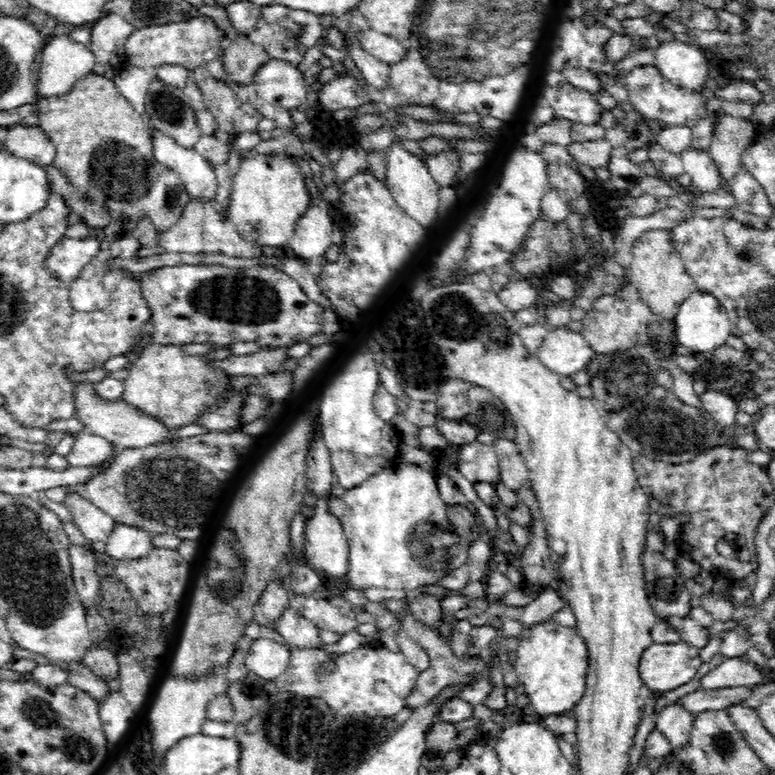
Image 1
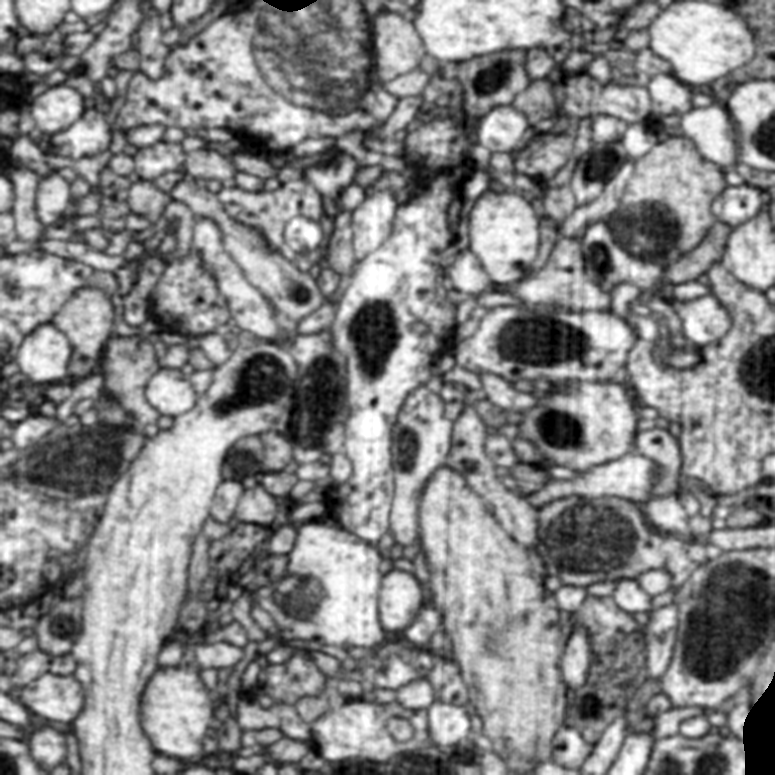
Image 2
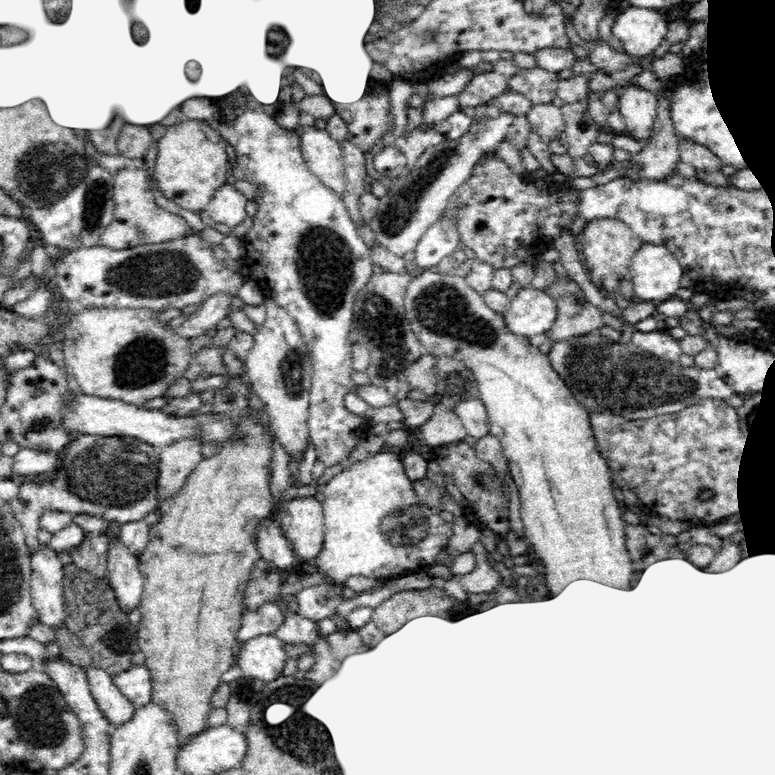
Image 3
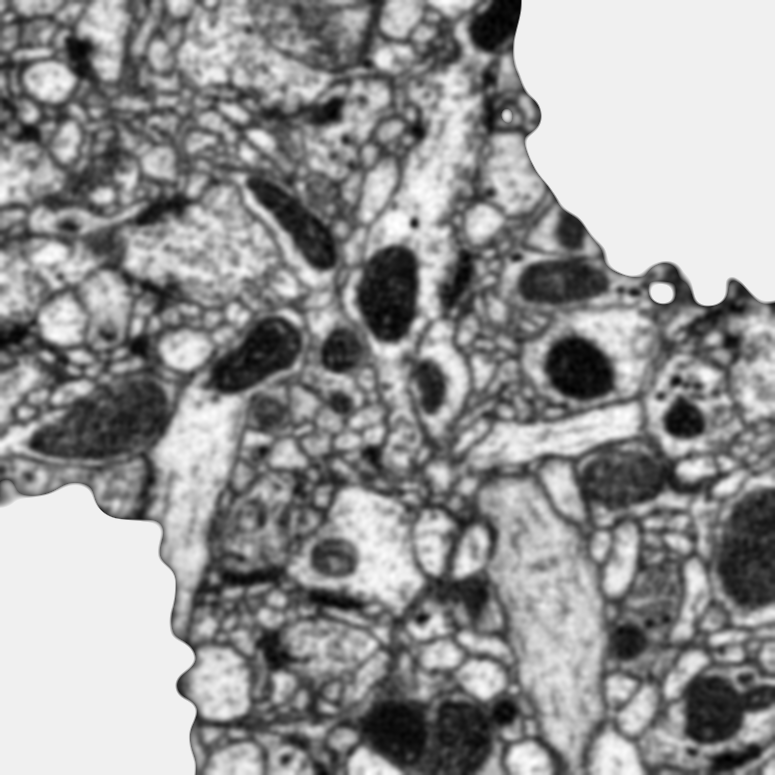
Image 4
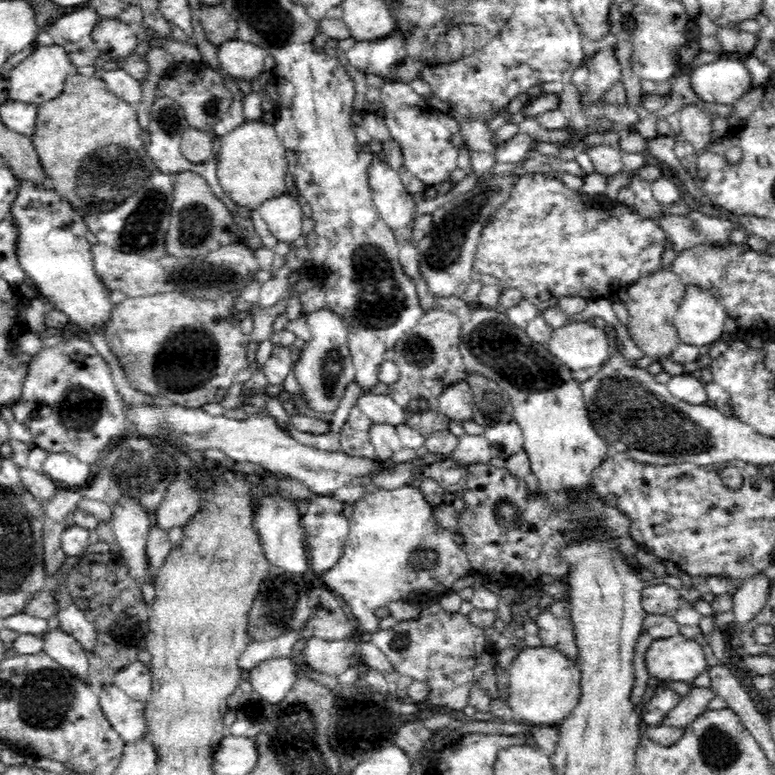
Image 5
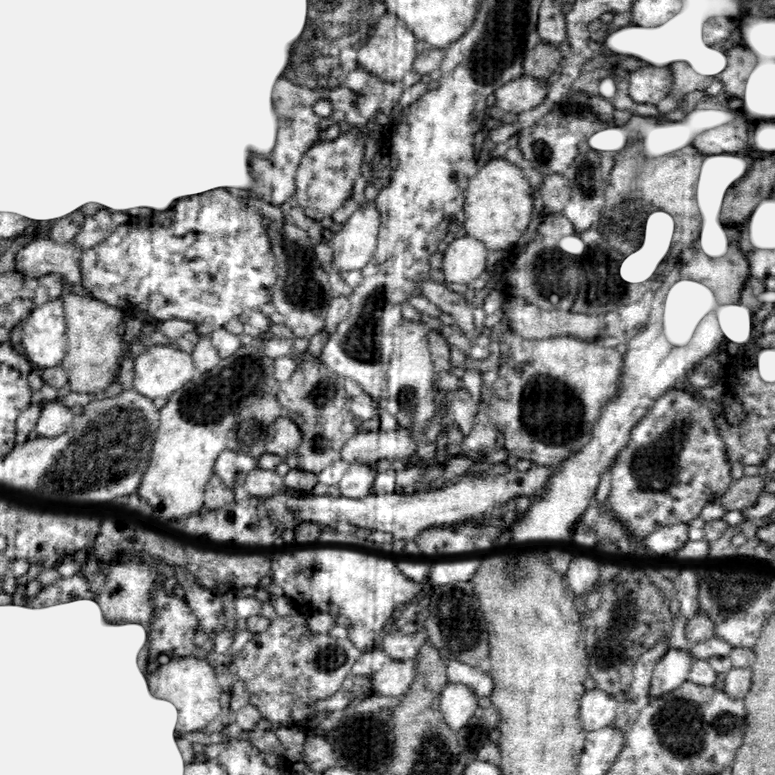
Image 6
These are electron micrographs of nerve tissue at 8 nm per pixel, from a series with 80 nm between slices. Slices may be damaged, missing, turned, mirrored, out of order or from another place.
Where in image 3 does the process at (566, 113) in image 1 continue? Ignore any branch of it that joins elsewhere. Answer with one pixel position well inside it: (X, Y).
(540, 86)

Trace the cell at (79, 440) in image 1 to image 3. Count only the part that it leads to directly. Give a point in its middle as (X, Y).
(29, 464)

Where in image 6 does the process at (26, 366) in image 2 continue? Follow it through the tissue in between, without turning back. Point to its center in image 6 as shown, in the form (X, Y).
(43, 338)

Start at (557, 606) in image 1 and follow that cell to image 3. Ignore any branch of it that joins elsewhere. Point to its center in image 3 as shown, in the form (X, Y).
(482, 580)

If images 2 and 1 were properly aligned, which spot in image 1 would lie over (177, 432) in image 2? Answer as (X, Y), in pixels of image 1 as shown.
(560, 388)

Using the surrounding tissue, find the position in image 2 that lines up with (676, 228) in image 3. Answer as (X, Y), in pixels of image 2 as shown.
(18, 308)

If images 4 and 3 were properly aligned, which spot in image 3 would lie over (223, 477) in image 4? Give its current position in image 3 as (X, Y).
(507, 439)

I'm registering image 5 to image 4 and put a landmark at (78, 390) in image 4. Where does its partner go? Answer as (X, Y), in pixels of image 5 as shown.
(682, 391)

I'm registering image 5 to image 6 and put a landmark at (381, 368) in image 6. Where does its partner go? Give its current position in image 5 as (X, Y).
(362, 327)

